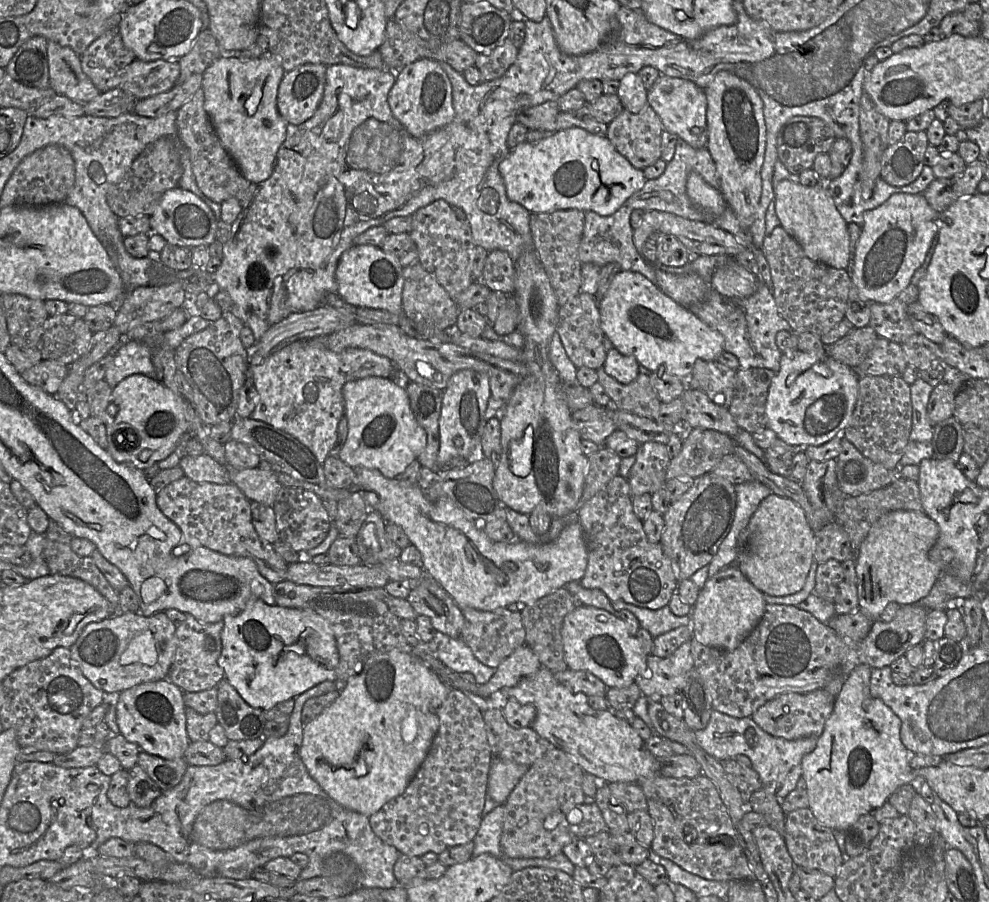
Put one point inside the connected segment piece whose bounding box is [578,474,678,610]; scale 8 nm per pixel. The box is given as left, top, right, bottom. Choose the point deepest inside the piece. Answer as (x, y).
(622, 563)

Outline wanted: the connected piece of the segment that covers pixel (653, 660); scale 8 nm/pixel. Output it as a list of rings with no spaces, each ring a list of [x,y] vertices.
[[[690,641],[682,644],[672,655],[660,658],[648,655],[647,669],[635,678],[635,684],[640,688],[645,696],[658,694],[661,696],[671,696],[679,693],[685,685],[686,675],[693,668],[693,658],[691,655]]]

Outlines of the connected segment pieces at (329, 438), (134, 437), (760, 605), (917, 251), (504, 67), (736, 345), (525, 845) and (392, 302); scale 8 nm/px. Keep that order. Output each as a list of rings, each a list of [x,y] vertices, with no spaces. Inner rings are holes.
[[[297,340],[264,358],[260,364],[249,366],[249,378],[258,393],[258,403],[250,418],[292,434],[313,452],[320,464],[323,464],[336,443],[338,424],[345,413],[343,386],[348,381],[370,376],[395,378],[396,373],[397,369],[390,359],[370,350],[348,348],[334,352],[324,347],[313,346],[308,340]]]
[[[139,374],[124,378],[112,389],[111,401],[118,407],[118,412],[112,416],[111,423],[102,423],[106,437],[114,439],[110,445],[107,443],[106,451],[118,463],[144,470],[168,457],[175,450],[180,436],[189,431],[189,422],[186,420],[189,403],[155,378]]]
[[[738,566],[719,571],[706,580],[692,607],[692,637],[705,646],[733,651],[761,621],[767,604],[763,595]]]
[[[895,193],[880,206],[863,213],[864,223],[850,266],[850,278],[861,299],[874,303],[889,303],[911,282],[914,272],[925,261],[934,235],[939,232],[940,212],[933,209],[923,193]]]
[[[507,38],[490,53],[478,54],[475,65],[485,81],[502,77],[515,62],[519,49]]]
[[[758,281],[756,291],[745,298],[725,297],[711,289],[701,304],[690,307],[689,311],[722,334],[723,348],[737,357],[739,369],[759,367],[778,372],[782,354],[776,346],[775,336],[781,330],[793,330],[778,313],[773,295],[763,282]]]
[[[555,746],[529,767],[504,803],[505,814],[500,845],[505,855],[511,858],[549,858],[562,853],[563,848],[577,838],[569,829],[567,815],[576,806],[584,803],[584,774],[583,768],[571,756]]]
[[[352,246],[342,254],[336,268],[337,294],[355,307],[386,310],[398,315],[398,327],[410,337],[421,339],[422,335],[417,332],[415,323],[403,312],[403,269],[398,258],[391,253],[386,253],[381,247]]]

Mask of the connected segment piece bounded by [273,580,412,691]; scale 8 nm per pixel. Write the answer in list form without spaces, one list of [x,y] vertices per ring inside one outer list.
[[[285,580],[273,586],[273,595],[278,606],[311,610],[329,623],[339,653],[339,663],[336,668],[337,680],[335,681],[338,691],[342,691],[351,677],[361,673],[366,661],[373,654],[391,650],[412,652],[412,646],[407,643],[402,634],[400,619],[381,599],[375,596],[372,589],[343,590],[301,585]]]

